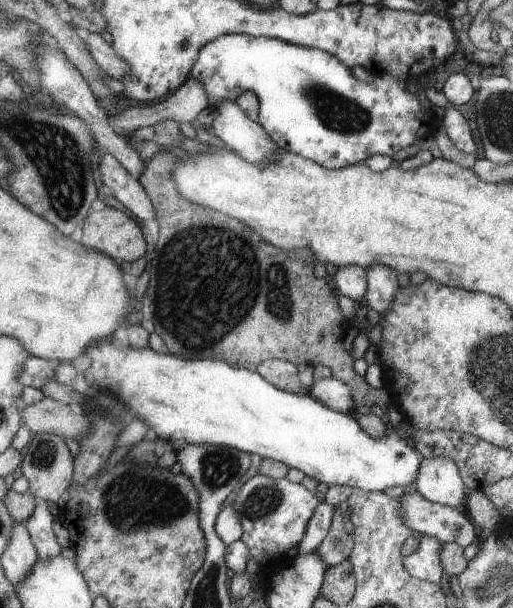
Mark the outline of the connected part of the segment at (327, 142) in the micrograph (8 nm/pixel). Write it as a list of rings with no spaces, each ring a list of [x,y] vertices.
[[[242,33],[221,34],[221,36],[213,38],[212,41],[208,41],[198,49],[196,62],[193,64],[193,68],[190,69],[190,76],[202,85],[210,107],[218,105],[221,101],[234,103],[240,93],[246,90],[252,91],[259,102],[257,118],[254,121],[277,143],[278,148],[311,160],[327,169],[341,169],[342,167],[356,165],[362,163],[365,158],[372,156],[372,154],[382,154],[382,156],[391,157],[395,152],[406,148],[406,146],[412,144],[415,140],[423,139],[427,136],[433,137],[441,124],[438,110],[435,110],[432,105],[425,103],[422,97],[416,97],[406,92],[404,88],[405,82],[401,79],[393,79],[386,73],[372,74],[372,82],[365,83],[359,81],[359,79],[355,79],[349,67],[346,67],[338,58],[326,51],[301,47],[300,45],[290,44],[283,40],[270,37],[253,37]]]

